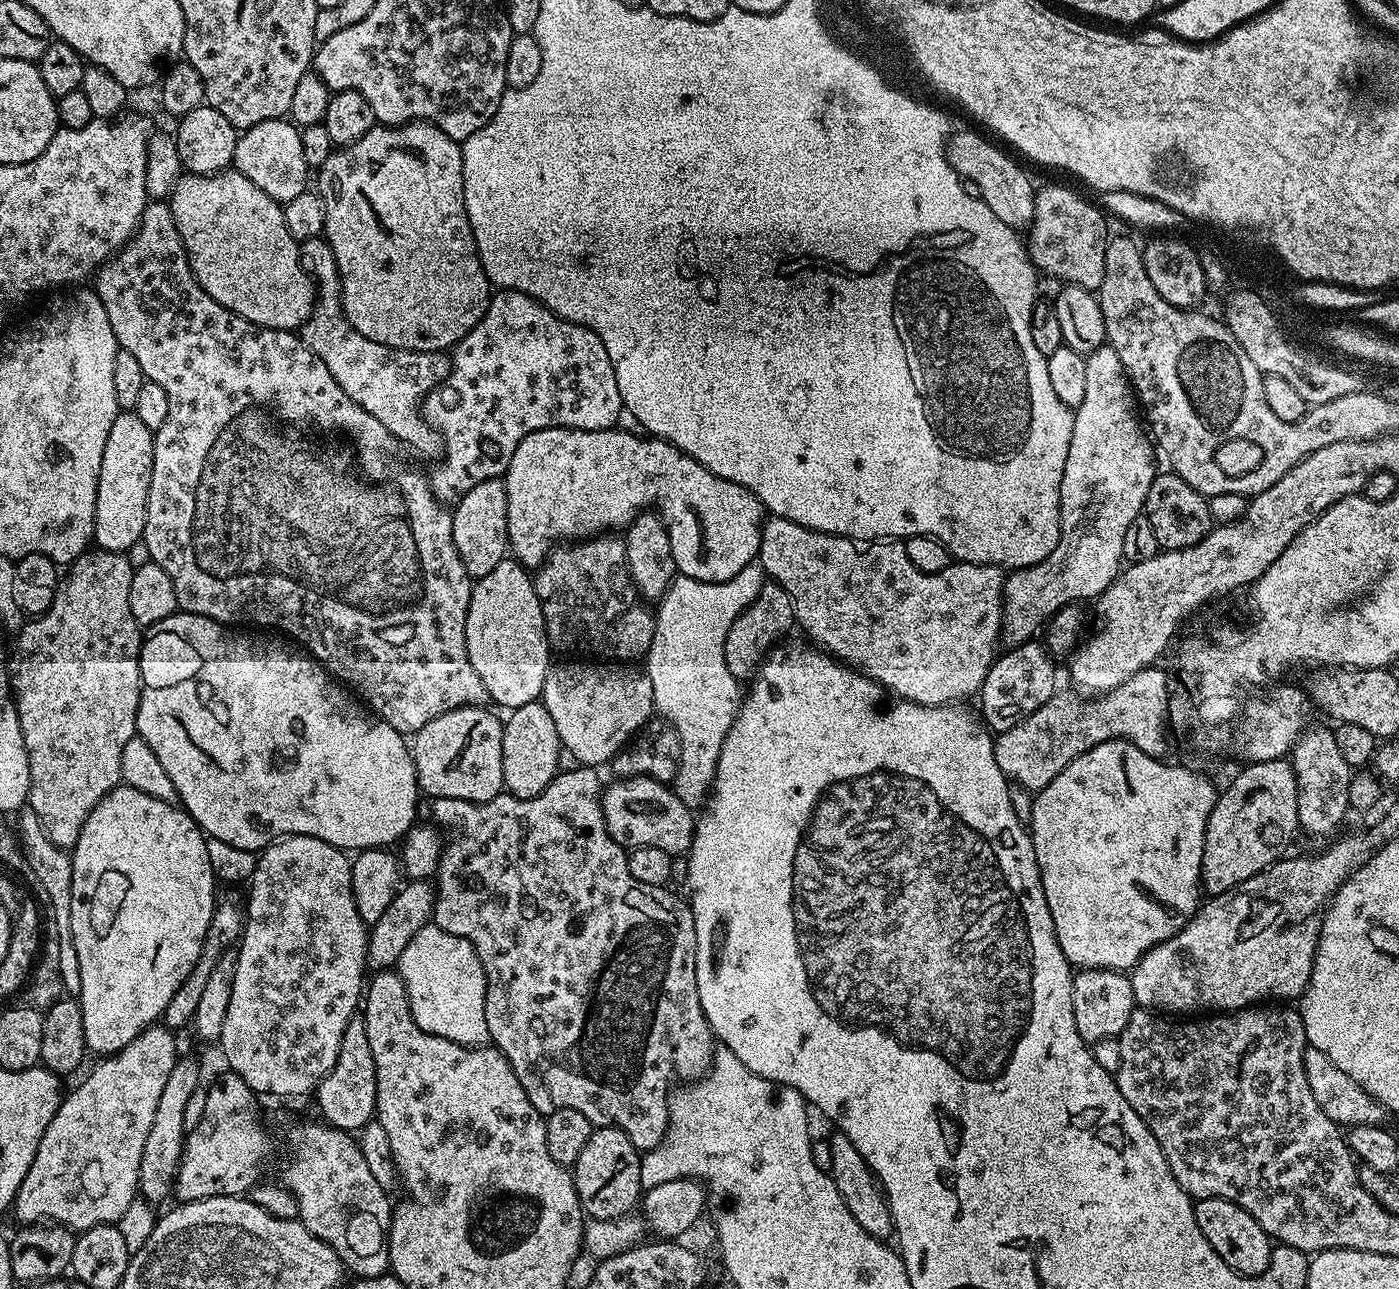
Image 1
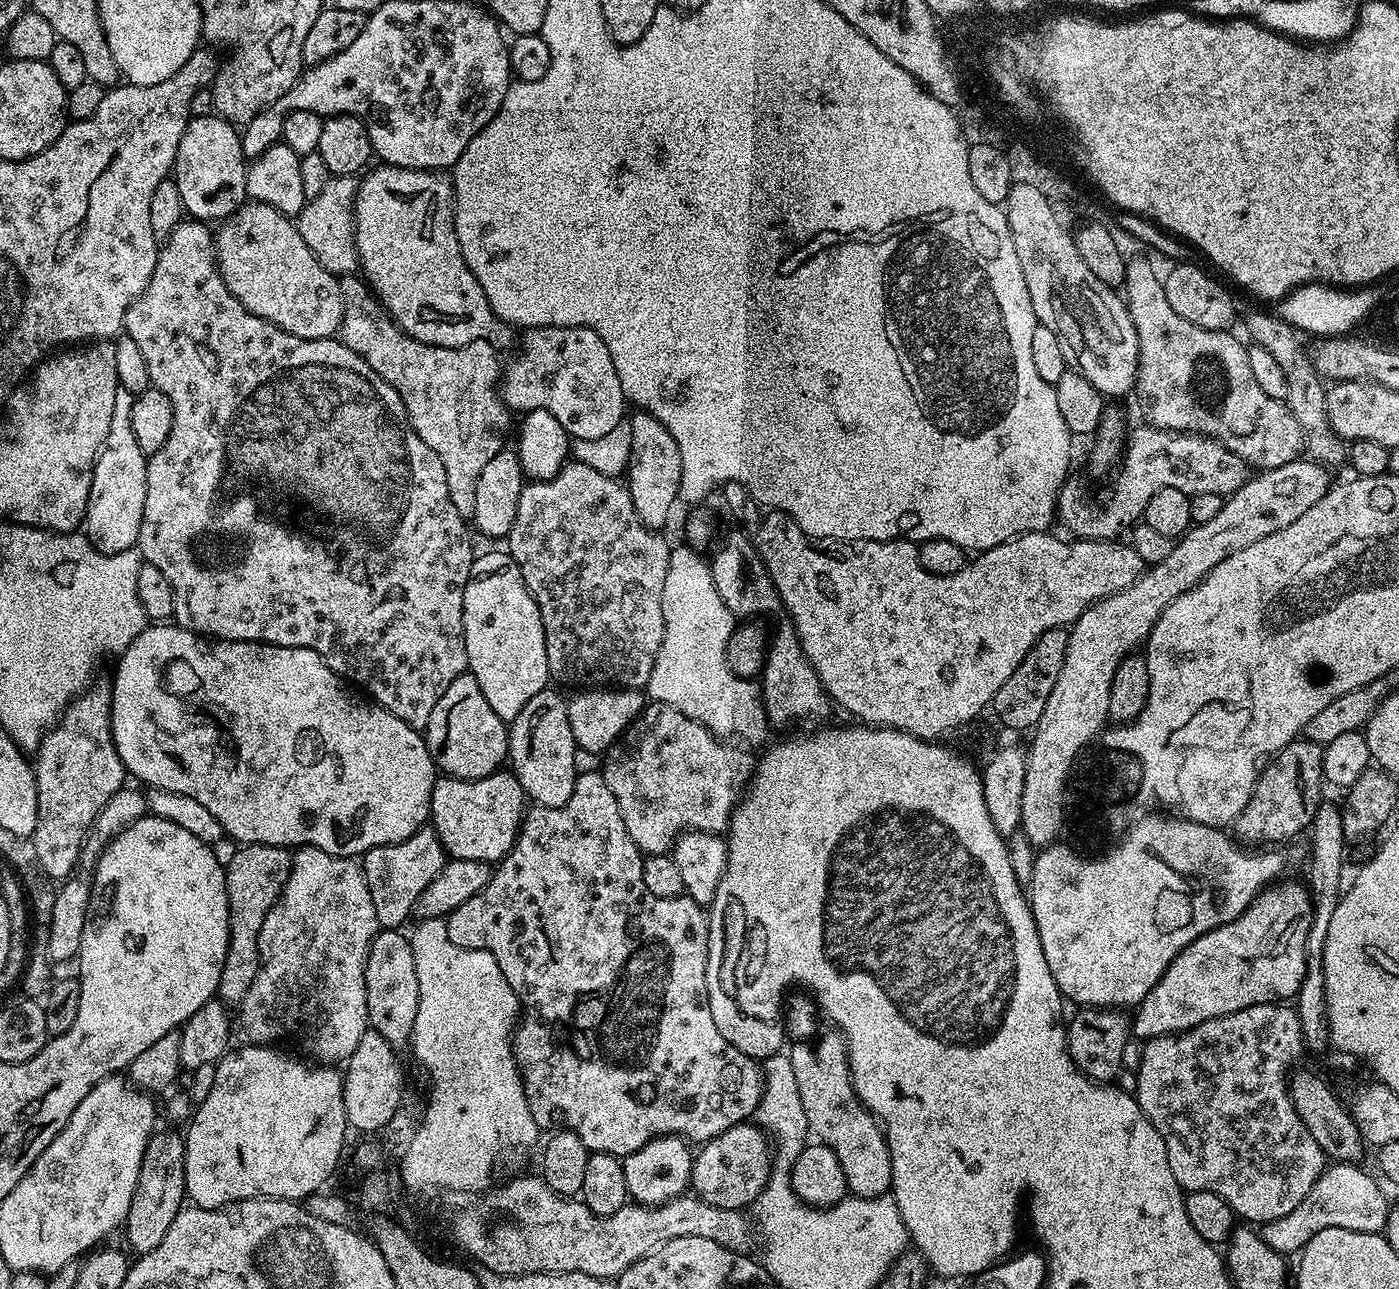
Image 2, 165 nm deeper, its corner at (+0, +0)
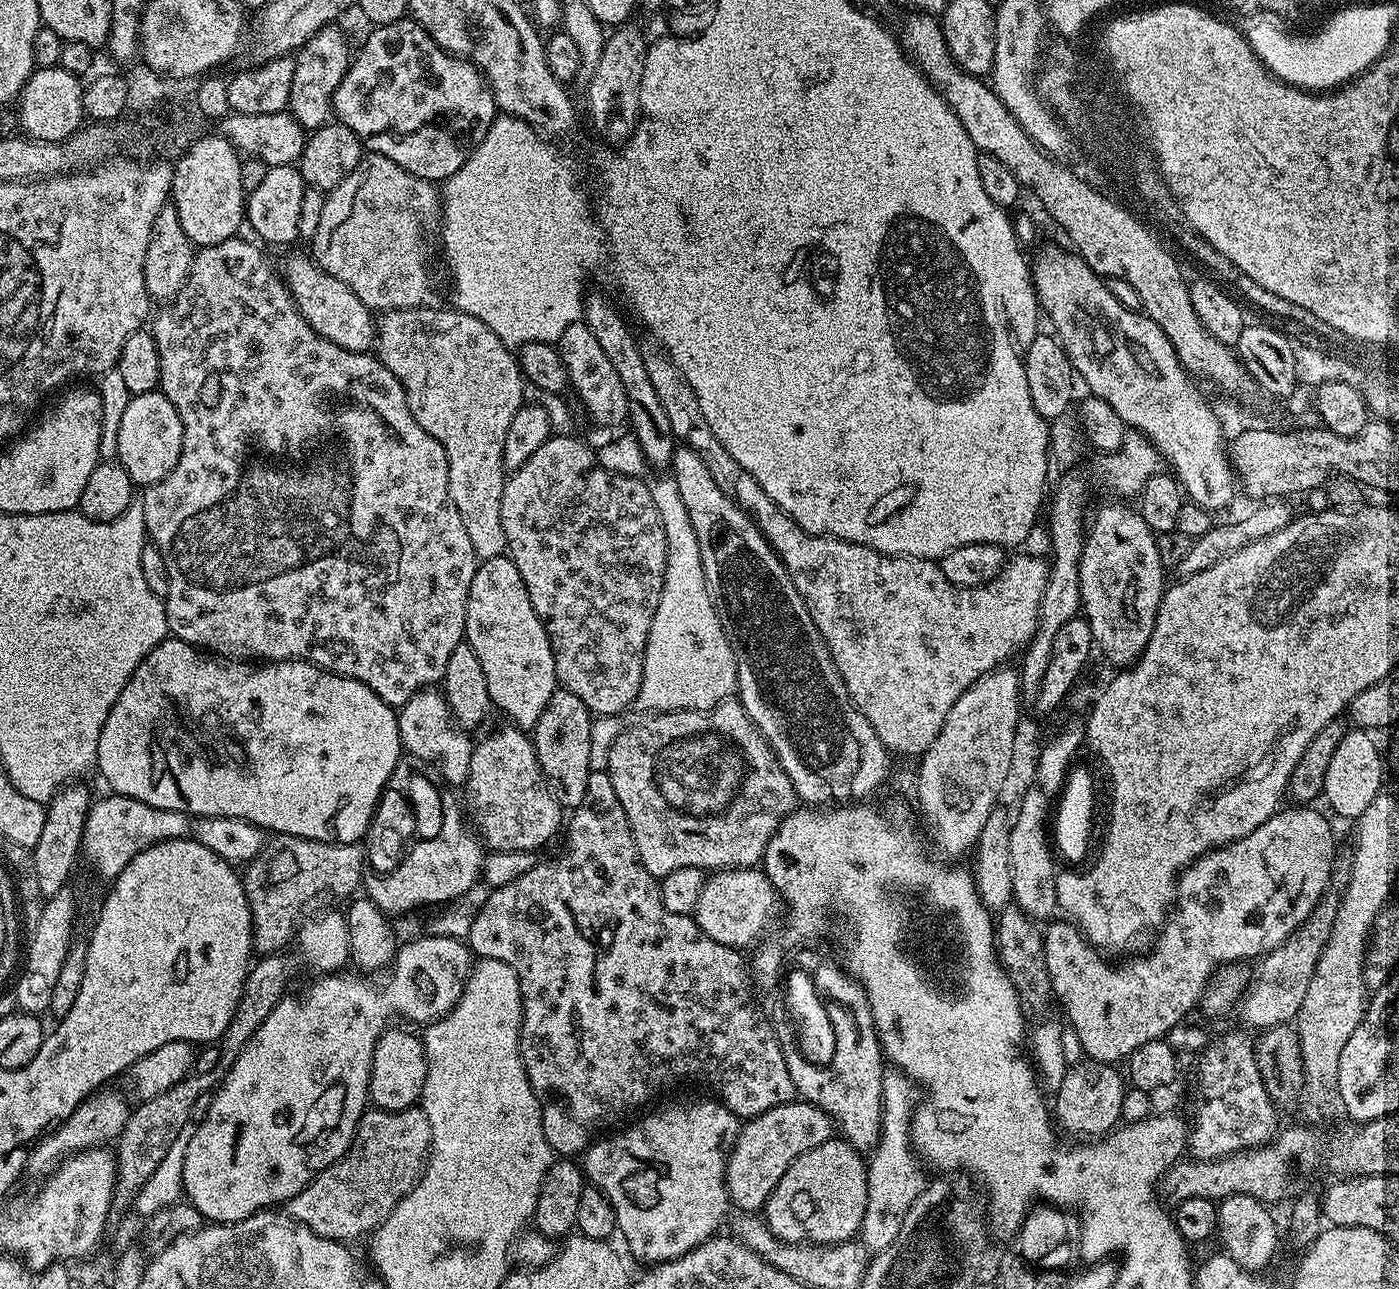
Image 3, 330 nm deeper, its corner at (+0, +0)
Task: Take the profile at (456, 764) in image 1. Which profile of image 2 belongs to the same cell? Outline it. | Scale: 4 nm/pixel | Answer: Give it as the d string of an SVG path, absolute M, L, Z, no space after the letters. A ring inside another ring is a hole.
M465 674L454 678L446 694L438 698L438 706L434 706L430 722L422 729L422 735L428 744L436 768L443 775L453 776L459 780L478 780L486 778L491 772L501 771L503 764L500 763L508 760L508 729L509 725L505 720L498 718L490 702L486 702L485 696L482 695L482 686L478 686L478 682L471 674Z

